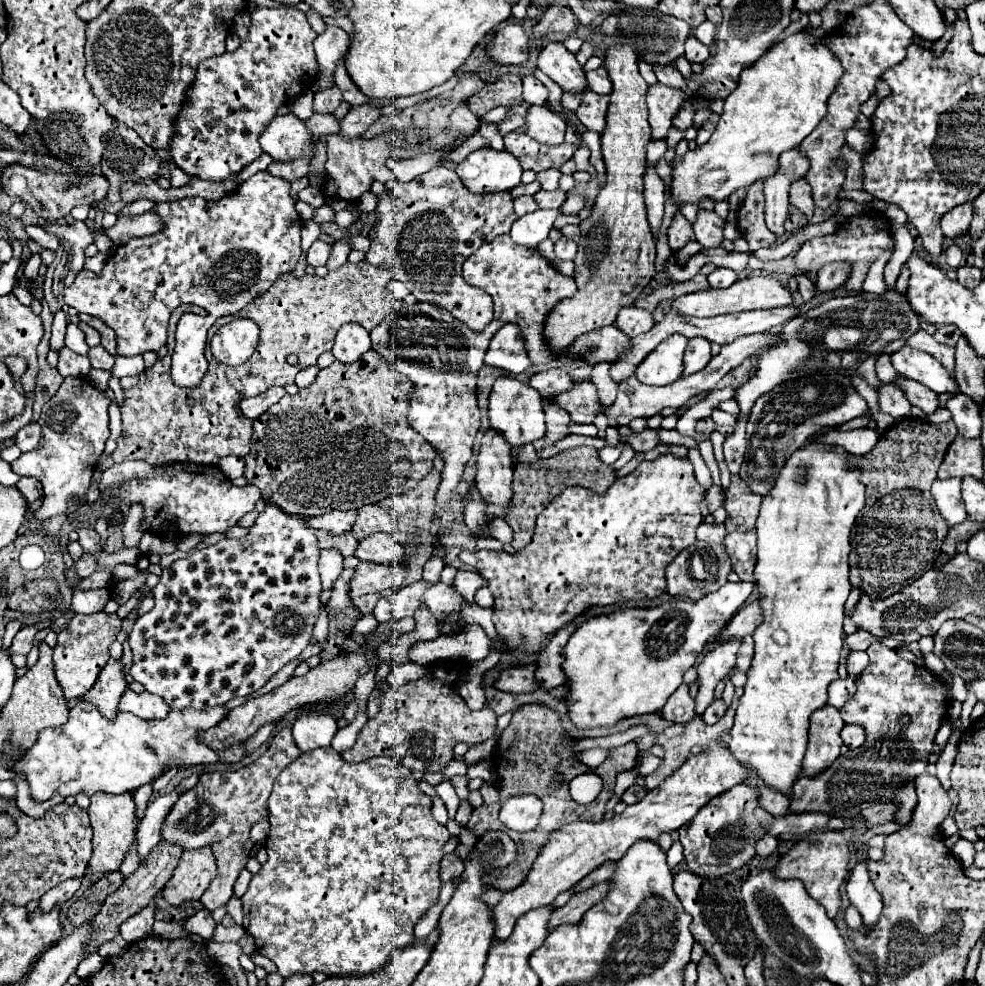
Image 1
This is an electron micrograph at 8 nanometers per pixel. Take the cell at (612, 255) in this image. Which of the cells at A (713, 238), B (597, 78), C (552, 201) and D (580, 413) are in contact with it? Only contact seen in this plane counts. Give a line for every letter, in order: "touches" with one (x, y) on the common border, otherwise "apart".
A: apart
B: touches (609, 79)
C: apart
D: apart

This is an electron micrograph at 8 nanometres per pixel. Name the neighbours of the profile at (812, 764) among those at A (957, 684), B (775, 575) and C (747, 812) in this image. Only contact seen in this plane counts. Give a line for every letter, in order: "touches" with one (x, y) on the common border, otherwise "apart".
A: apart
B: touches (807, 736)
C: apart

